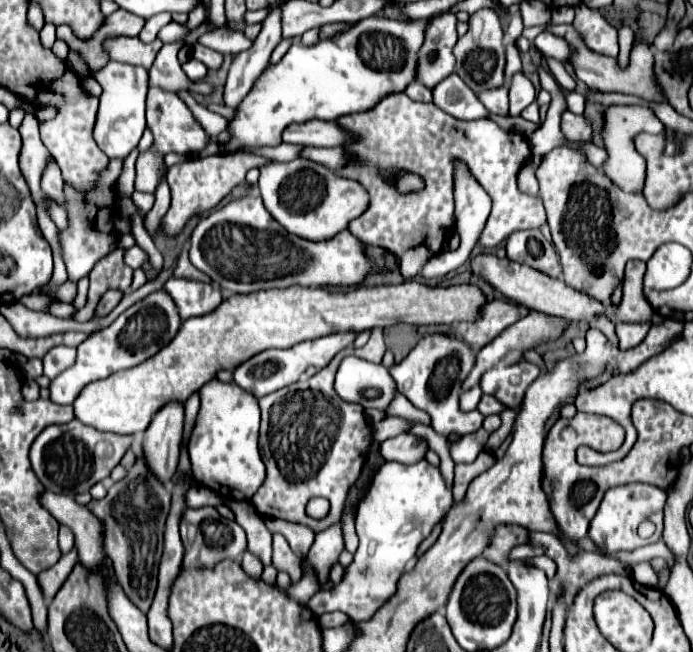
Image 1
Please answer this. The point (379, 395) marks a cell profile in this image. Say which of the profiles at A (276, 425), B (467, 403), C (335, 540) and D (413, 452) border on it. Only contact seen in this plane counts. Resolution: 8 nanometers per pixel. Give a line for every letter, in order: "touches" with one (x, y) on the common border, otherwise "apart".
A: touches (334, 381)
B: apart
C: apart
D: apart

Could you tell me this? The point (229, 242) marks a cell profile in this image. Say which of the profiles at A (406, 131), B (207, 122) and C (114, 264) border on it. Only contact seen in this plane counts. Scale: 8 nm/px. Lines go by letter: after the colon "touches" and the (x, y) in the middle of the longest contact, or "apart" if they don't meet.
A: touches (354, 235)
B: apart
C: apart

